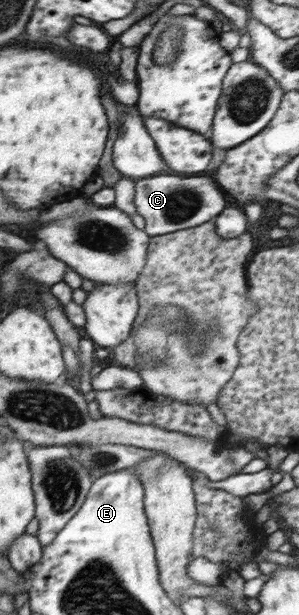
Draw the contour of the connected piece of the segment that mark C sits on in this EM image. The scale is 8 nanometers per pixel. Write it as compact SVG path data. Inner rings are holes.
M163 174L136 179L136 182L134 204L137 213L145 220L144 230L151 237L171 234L184 228L196 228L204 222L210 222L226 206L224 194L208 176L188 178L183 174ZM178 204L182 204L182 208Z

